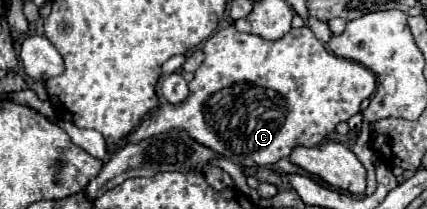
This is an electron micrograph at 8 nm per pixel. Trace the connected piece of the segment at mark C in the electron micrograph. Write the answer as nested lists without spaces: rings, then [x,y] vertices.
[[[304,25],[292,29],[278,41],[266,41],[258,35],[240,33],[236,27],[220,29],[204,43],[204,63],[190,81],[190,95],[176,105],[162,105],[154,109],[138,129],[134,129],[126,141],[140,143],[158,133],[172,129],[184,129],[198,143],[214,149],[238,165],[270,165],[282,157],[290,157],[294,147],[314,147],[338,123],[348,121],[360,111],[360,103],[368,99],[376,89],[376,75],[356,61],[348,61],[330,53],[322,41]]]

